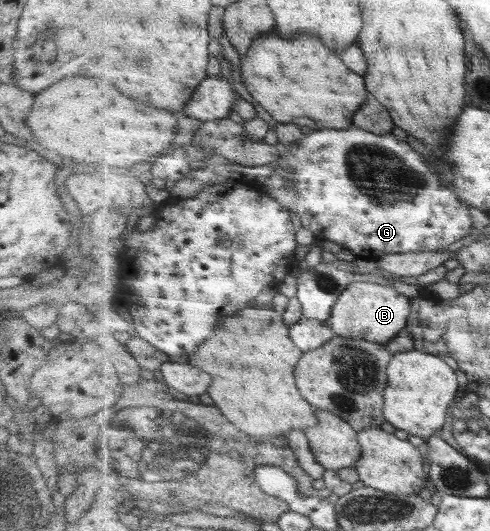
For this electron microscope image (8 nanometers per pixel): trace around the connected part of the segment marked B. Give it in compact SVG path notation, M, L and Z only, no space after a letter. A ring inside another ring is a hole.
M358 282L352 285L341 295L333 311L333 317L328 320L337 335L346 338L362 338L376 343L387 344L401 334L409 325L413 314L411 297L400 293L394 285L380 285L371 282Z

